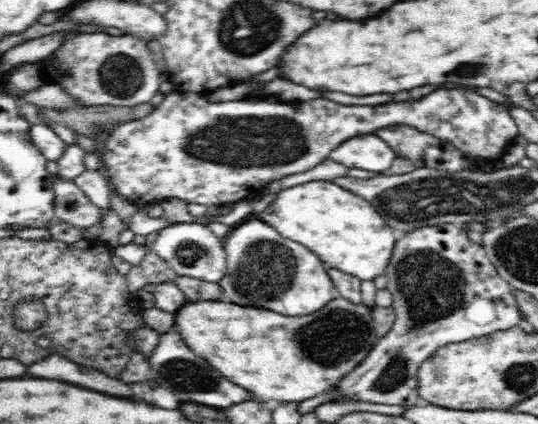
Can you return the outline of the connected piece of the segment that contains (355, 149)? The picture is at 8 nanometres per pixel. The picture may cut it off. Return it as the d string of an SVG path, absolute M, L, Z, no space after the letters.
M373 133L362 134L342 142L329 156L334 162L351 169L384 174L396 158L391 147Z

